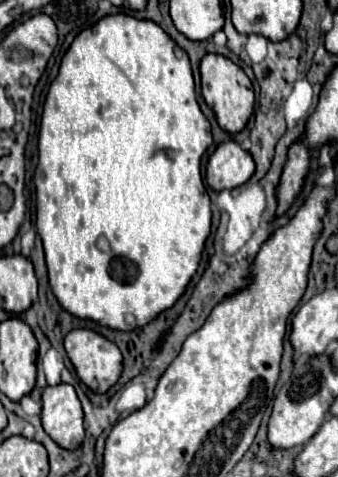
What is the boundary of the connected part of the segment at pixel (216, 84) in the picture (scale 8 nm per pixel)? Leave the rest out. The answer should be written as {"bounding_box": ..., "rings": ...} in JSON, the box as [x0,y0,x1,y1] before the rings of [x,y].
{"bounding_box":[201,53,255,133],"rings":[[[209,53],[201,59],[201,95],[205,103],[215,111],[219,127],[227,133],[243,131],[249,117],[253,115],[253,107],[255,107],[253,85],[249,77],[243,73],[243,69],[223,55]]]}

